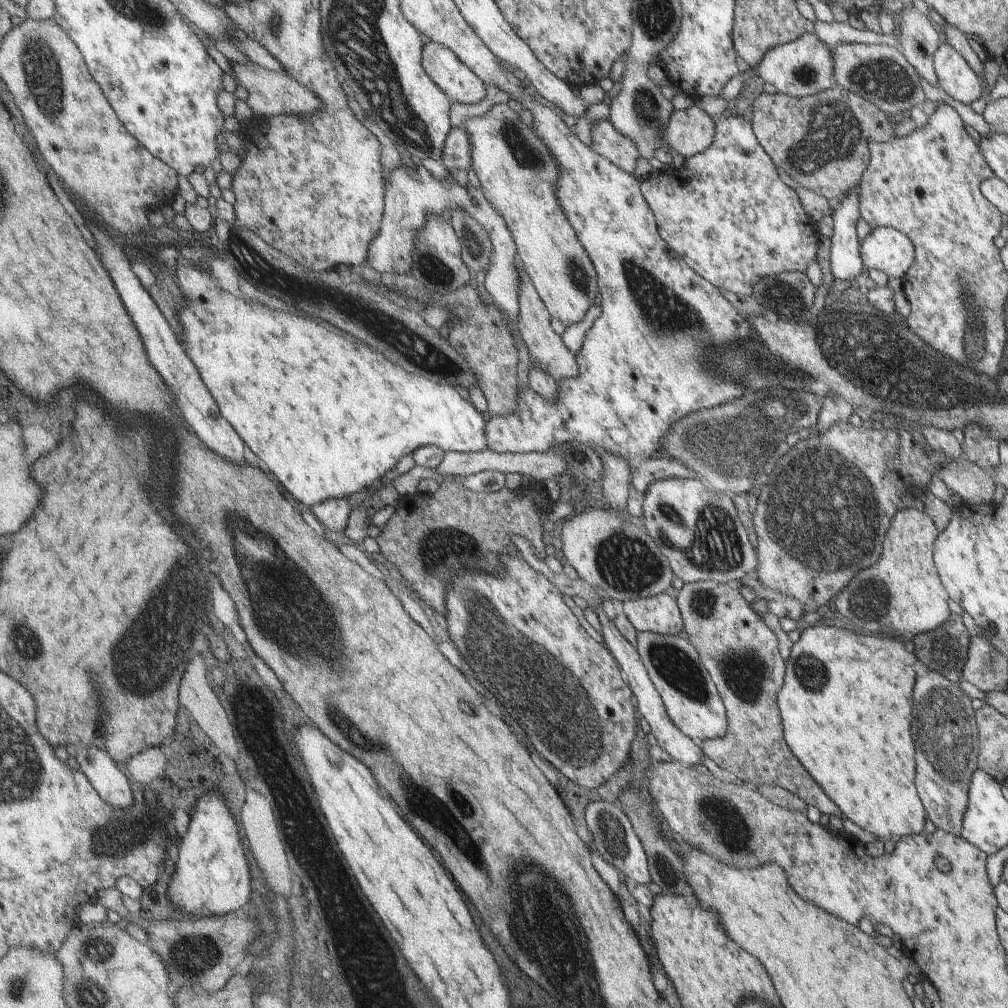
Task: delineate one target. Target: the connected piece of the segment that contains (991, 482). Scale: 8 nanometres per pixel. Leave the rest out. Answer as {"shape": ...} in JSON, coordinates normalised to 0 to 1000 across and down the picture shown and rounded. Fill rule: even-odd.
{"shape":[[[957,454],[941,456],[935,461],[931,470],[936,480],[950,490],[956,499],[968,501],[986,498],[987,476],[984,471],[959,458]]]}

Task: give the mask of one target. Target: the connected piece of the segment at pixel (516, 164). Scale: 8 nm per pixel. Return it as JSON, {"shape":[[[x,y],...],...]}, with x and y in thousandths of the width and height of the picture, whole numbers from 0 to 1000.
{"shape":[[[497,101],[497,103],[489,104],[478,116],[462,117],[457,124],[462,127],[462,130],[466,135],[468,143],[466,165],[469,166],[474,180],[476,181],[478,191],[480,192],[480,195],[498,212],[502,225],[508,232],[507,236],[511,241],[512,253],[514,254],[517,265],[519,265],[519,268],[524,272],[524,275],[529,281],[537,300],[541,303],[543,310],[547,314],[557,317],[557,320],[561,323],[564,323],[569,319],[576,319],[576,315],[580,315],[580,312],[584,312],[584,308],[588,308],[588,304],[592,304],[593,298],[595,297],[595,288],[592,286],[591,265],[587,263],[587,259],[583,255],[579,245],[575,243],[569,228],[566,226],[566,222],[564,222],[563,218],[561,216],[560,208],[557,206],[555,198],[553,198],[553,192],[549,190],[549,185],[551,185],[552,188],[552,181],[555,179],[555,166],[552,165],[551,159],[544,150],[544,147],[532,136],[532,131],[528,129],[528,125],[521,125],[521,123],[518,123],[514,114],[499,101]]]}

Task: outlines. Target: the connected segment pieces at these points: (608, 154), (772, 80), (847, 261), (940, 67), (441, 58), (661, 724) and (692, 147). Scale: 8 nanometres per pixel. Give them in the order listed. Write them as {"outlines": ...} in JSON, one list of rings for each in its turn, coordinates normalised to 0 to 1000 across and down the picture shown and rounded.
{"outlines":[[[[603,117],[590,121],[585,131],[588,140],[587,144],[592,153],[604,158],[616,169],[628,173],[630,159],[634,156],[632,148],[623,137],[616,135],[604,123]]],[[[807,33],[795,35],[784,43],[765,47],[763,51],[759,52],[749,67],[732,71],[725,79],[722,79],[711,96],[717,96],[722,100],[729,99],[735,89],[735,83],[742,76],[753,76],[757,81],[765,83],[771,92],[789,97],[811,93],[811,91],[824,87],[828,83],[825,78],[823,50],[814,44]]],[[[852,187],[843,188],[826,207],[825,234],[823,236],[822,268],[826,278],[853,278],[856,262],[853,257],[852,238],[848,233],[851,211]]],[[[932,43],[925,54],[925,64],[931,86],[949,101],[960,103],[973,93],[971,77],[960,61],[940,44]]],[[[426,41],[426,46],[422,46],[422,69],[449,102],[473,103],[481,95],[479,82],[471,72],[436,43]]],[[[592,600],[588,605],[596,621],[595,630],[597,631],[598,637],[600,637],[600,641],[603,641],[603,644],[607,647],[608,653],[611,653],[611,656],[615,659],[617,668],[621,671],[621,676],[624,678],[624,681],[627,682],[628,692],[632,699],[633,708],[644,718],[645,726],[653,736],[653,740],[660,744],[666,752],[678,759],[686,760],[693,757],[696,747],[693,740],[689,739],[688,736],[680,729],[677,729],[664,714],[654,688],[650,685],[629,641],[626,641],[626,639],[620,635],[620,632],[612,625],[609,617],[602,613],[599,605],[596,604],[596,600]]],[[[689,103],[681,105],[678,109],[667,109],[657,131],[657,142],[660,147],[670,148],[680,159],[703,147],[709,136],[709,125],[709,118]]]]}

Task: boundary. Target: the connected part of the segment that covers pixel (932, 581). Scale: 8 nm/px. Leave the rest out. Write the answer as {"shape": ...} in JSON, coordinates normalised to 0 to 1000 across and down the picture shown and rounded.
{"shape":[[[899,504],[889,507],[881,522],[881,532],[877,534],[877,549],[868,561],[849,569],[832,587],[824,601],[825,607],[842,620],[848,619],[856,627],[880,629],[882,632],[896,629],[913,631],[936,620],[941,613],[941,605],[939,605],[939,588],[928,567],[925,555],[928,532],[930,532],[928,522],[912,506]]]}

